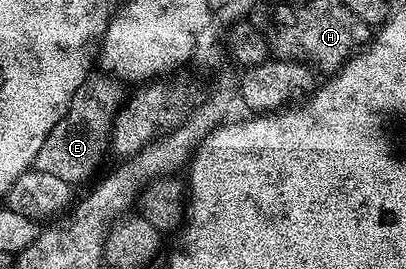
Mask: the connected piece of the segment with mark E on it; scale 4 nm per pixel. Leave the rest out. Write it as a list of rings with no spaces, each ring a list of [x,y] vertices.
[[[86,85],[78,89],[59,125],[55,125],[47,141],[43,141],[43,149],[39,149],[33,167],[43,173],[51,173],[51,177],[63,177],[63,181],[71,185],[87,182],[104,161],[109,143],[111,147],[113,120],[122,107],[121,91],[117,87]]]

